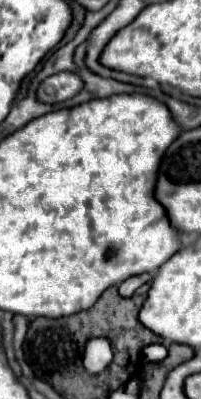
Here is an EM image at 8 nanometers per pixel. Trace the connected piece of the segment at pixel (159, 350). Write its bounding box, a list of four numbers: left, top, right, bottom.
[141,344,167,363]

